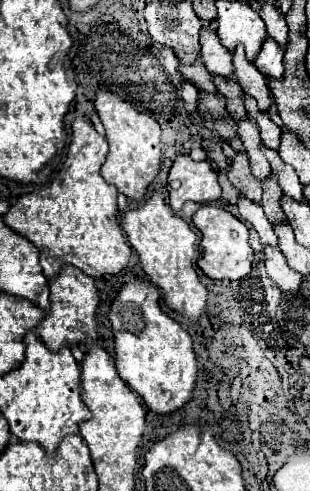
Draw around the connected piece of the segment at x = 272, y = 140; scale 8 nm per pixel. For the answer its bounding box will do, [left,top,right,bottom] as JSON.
[244,96,282,150]

